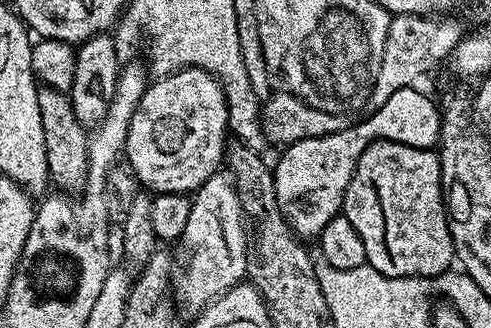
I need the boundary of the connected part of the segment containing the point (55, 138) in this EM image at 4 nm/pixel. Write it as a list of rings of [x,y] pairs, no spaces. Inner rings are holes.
[[[49,86],[38,89],[38,112],[42,115],[42,133],[46,139],[46,164],[51,185],[57,191],[76,196],[88,184],[89,131],[74,116],[74,104],[63,90]]]

